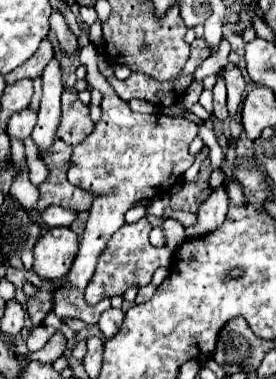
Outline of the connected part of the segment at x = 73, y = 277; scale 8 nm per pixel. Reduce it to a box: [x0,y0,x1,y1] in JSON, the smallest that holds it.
[54,45,198,325]

